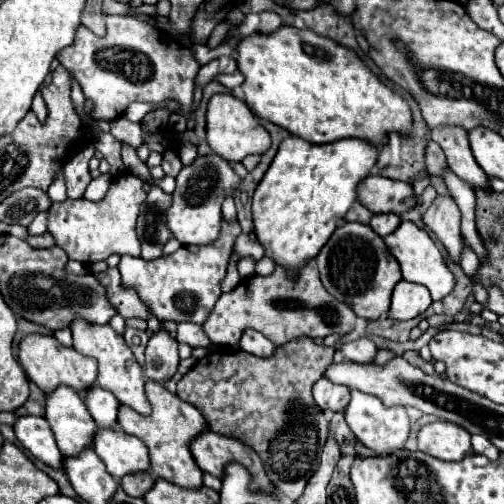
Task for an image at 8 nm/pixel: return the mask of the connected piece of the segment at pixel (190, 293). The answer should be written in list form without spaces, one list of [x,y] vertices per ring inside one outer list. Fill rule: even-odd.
[[[225,222],[219,240],[207,246],[181,246],[175,254],[161,256],[157,260],[143,260],[135,256],[121,256],[119,272],[125,286],[139,292],[141,300],[153,310],[159,320],[171,322],[195,322],[205,324],[209,312],[221,296],[219,282],[225,276],[227,262],[237,236],[241,234],[239,222]]]

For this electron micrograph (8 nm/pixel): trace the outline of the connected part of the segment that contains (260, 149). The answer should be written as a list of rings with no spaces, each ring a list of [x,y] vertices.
[[[215,94],[207,104],[205,120],[207,144],[215,154],[223,156],[229,162],[241,162],[249,154],[263,154],[271,146],[269,132],[259,124],[257,116],[247,108],[247,104],[233,94]]]

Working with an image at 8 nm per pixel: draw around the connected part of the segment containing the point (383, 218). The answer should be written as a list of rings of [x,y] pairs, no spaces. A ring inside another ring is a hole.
[[[375,214],[375,216],[371,218],[371,228],[373,228],[379,236],[391,234],[399,224],[401,224],[401,218],[399,218],[397,214]]]

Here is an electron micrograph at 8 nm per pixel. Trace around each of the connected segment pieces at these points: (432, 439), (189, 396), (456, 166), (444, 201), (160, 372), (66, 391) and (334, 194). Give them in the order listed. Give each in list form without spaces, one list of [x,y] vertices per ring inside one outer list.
[[[437,420],[419,430],[419,450],[441,458],[441,460],[463,460],[465,456],[475,454],[471,446],[471,434],[457,424]]]
[[[301,336],[289,344],[277,346],[273,356],[265,360],[261,360],[261,356],[249,356],[245,350],[235,350],[233,356],[231,352],[221,354],[215,350],[197,360],[195,366],[177,382],[177,396],[193,404],[205,416],[213,432],[235,436],[241,442],[249,444],[261,456],[271,484],[287,498],[297,500],[303,494],[307,480],[317,470],[319,456],[327,440],[327,420],[311,396],[311,388],[333,360],[333,352],[333,346],[315,344],[315,340],[309,336]]]
[[[435,128],[431,130],[431,138],[443,148],[449,168],[461,180],[465,180],[473,188],[485,188],[485,192],[491,192],[489,178],[475,162],[469,148],[467,132],[463,128]]]
[[[437,194],[435,202],[429,206],[423,220],[429,226],[429,230],[433,230],[437,234],[437,238],[445,244],[451,258],[455,262],[459,262],[459,254],[461,254],[461,230],[459,230],[461,212],[457,208],[455,198],[451,194],[447,194],[447,196]]]
[[[159,324],[159,330],[153,332],[153,336],[147,342],[145,348],[145,378],[163,382],[169,380],[179,366],[179,354],[177,354],[177,340],[171,336],[171,332]]]
[[[59,386],[45,394],[45,420],[63,456],[77,456],[77,452],[91,446],[97,430],[79,392],[69,386]]]
[[[293,134],[287,136],[279,144],[279,150],[269,170],[265,172],[263,180],[259,182],[253,194],[255,234],[257,234],[259,244],[263,244],[265,248],[265,254],[271,256],[279,266],[285,266],[291,276],[309,258],[315,258],[317,252],[333,234],[333,230],[337,228],[339,220],[343,220],[347,210],[353,206],[353,202],[357,202],[357,188],[377,166],[377,156],[379,156],[379,148],[359,138],[343,138],[339,142],[317,146],[317,144],[309,144],[307,140],[299,136],[293,136]]]

